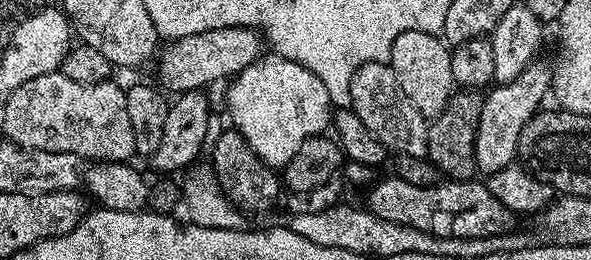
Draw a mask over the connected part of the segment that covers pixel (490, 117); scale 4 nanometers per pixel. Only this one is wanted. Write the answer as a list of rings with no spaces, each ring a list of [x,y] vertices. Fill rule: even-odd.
[[[534,61],[526,67],[523,75],[519,75],[519,79],[513,79],[506,85],[494,84],[484,94],[483,115],[479,115],[479,131],[475,139],[478,174],[488,175],[495,171],[503,171],[503,167],[518,160],[519,135],[523,135],[523,127],[527,127],[529,120],[539,112],[540,105],[537,104],[545,96],[548,98],[551,93],[554,66],[544,65],[543,61]]]

